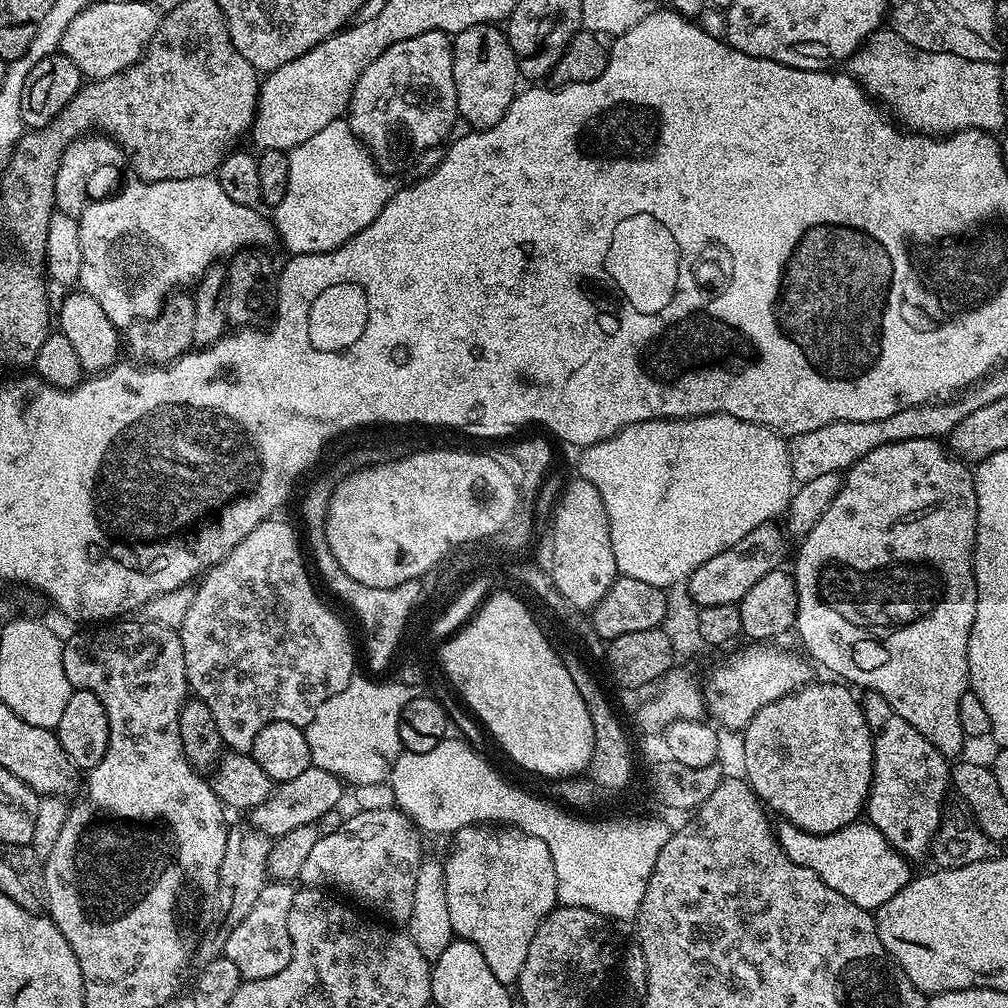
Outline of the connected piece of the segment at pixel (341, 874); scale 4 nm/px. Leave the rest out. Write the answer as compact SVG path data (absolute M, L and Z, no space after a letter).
M395 806L356 812L341 828L325 831L314 842L302 865L299 883L345 892L340 894L353 896L357 905L365 904L381 912L385 921L396 926L407 925L414 907L415 879L422 863L419 835L412 819Z

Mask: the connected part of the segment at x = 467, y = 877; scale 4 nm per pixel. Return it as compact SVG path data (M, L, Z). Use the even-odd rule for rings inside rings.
M469 826L451 833L452 849L448 857L443 857L444 888L450 926L459 939L474 942L486 958L486 966L494 973L494 978L506 986L517 983L522 974L522 962L526 962L526 950L530 950L530 938L534 930L557 907L556 875L554 858L546 850L542 838L526 834L521 828L511 826Z

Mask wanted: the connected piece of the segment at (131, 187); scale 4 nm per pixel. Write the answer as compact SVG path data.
M195 176L194 178L182 178L181 180L170 181L146 181L135 182L136 184L128 184L121 190L117 196L108 196L105 200L93 199L84 207L84 212L78 217L81 236L82 248L82 264L81 274L78 281L79 287L90 294L90 298L95 298L102 310L106 313L106 318L110 318L110 322L114 322L117 330L127 330L136 320L149 320L158 315L164 308L164 301L173 295L177 290L184 290L187 284L195 285L197 281L203 278L208 268L212 265L219 265L221 262L227 261L238 252L243 252L246 248L259 248L261 250L271 249L271 244L277 243L275 223L271 219L268 220L259 211L256 206L242 206L238 202L233 202L226 190L222 190L222 186L215 178L210 176Z

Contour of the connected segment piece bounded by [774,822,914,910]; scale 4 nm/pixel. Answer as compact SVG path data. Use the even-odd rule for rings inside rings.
M787 822L777 823L774 831L780 849L791 860L814 870L814 874L818 874L830 890L838 890L838 894L842 894L842 898L850 898L854 906L869 910L880 908L913 879L914 872L908 869L911 868L909 861L894 846L890 846L890 842L874 825L867 822L848 824L842 830L825 836L803 832L798 826Z

